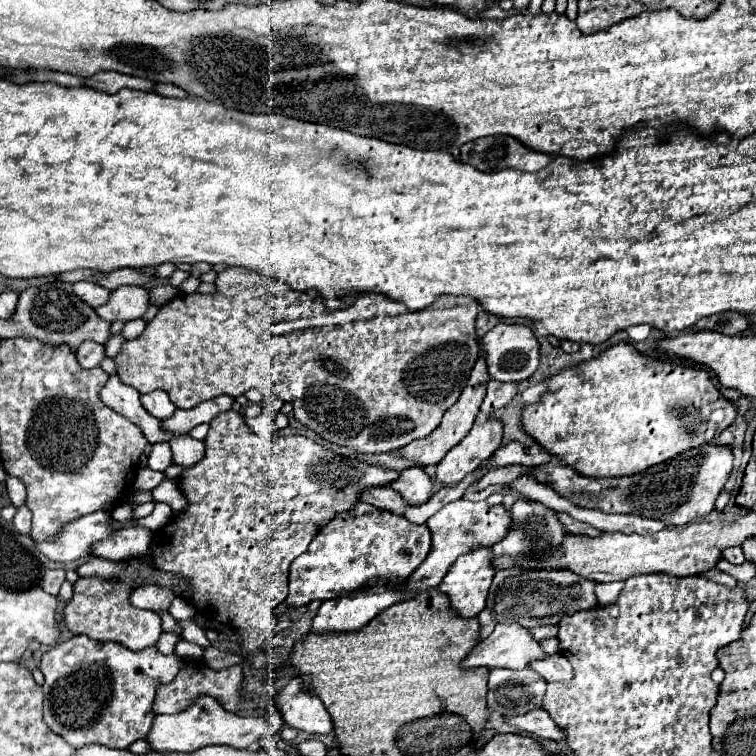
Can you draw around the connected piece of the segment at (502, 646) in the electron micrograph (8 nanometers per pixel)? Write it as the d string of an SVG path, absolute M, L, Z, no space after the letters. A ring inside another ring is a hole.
M497 624L489 638L481 640L463 660L463 668L511 668L523 670L531 660L543 660L547 652L521 624Z

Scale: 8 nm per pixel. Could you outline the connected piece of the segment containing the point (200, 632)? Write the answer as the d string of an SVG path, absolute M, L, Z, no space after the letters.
M191 616L191 618L179 622L179 628L183 630L181 634L183 634L183 638L185 638L187 642L195 642L195 644L207 648L207 646L209 646L209 640L205 638L205 630L195 622L195 618L197 618L197 616Z

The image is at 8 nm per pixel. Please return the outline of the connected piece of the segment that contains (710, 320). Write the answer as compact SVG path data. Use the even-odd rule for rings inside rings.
M721 312L707 318L701 318L691 330L711 330L719 334L737 334L749 326L749 320L737 312Z

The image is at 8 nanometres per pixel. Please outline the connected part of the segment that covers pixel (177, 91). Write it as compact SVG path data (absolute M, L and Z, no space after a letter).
M157 84L157 90L161 96L171 96L171 98L185 98L189 96L185 90L181 90L179 86L173 86L173 84Z

